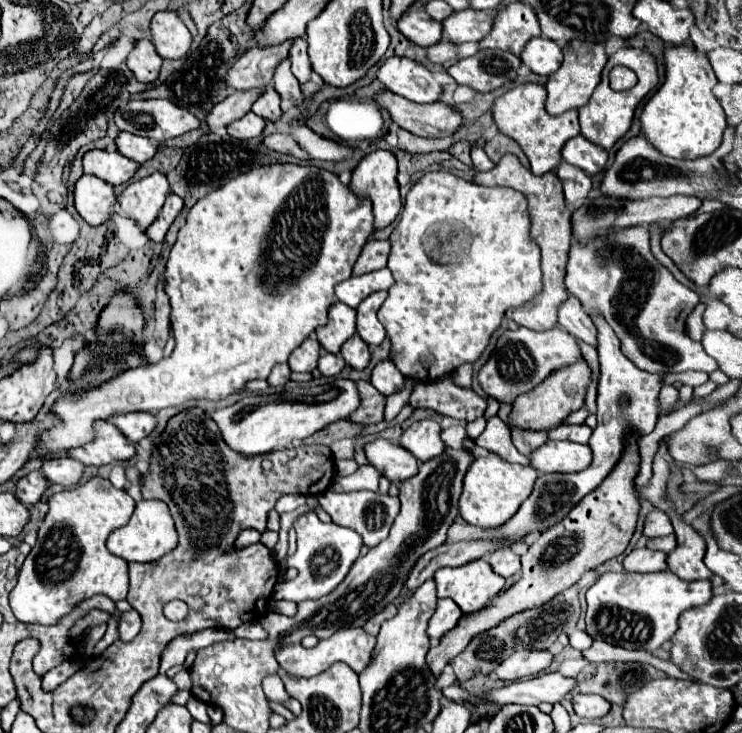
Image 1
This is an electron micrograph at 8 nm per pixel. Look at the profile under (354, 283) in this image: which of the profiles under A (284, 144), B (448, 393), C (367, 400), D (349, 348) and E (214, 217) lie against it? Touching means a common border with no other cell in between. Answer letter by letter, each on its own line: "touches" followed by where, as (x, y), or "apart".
A: apart
B: apart
C: apart
D: apart
E: touches (337, 284)

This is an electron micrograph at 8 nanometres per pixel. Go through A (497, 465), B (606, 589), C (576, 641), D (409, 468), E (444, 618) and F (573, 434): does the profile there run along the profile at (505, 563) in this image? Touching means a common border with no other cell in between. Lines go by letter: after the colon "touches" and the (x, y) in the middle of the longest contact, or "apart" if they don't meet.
A: apart
B: apart
C: apart
D: apart
E: apart
F: apart

